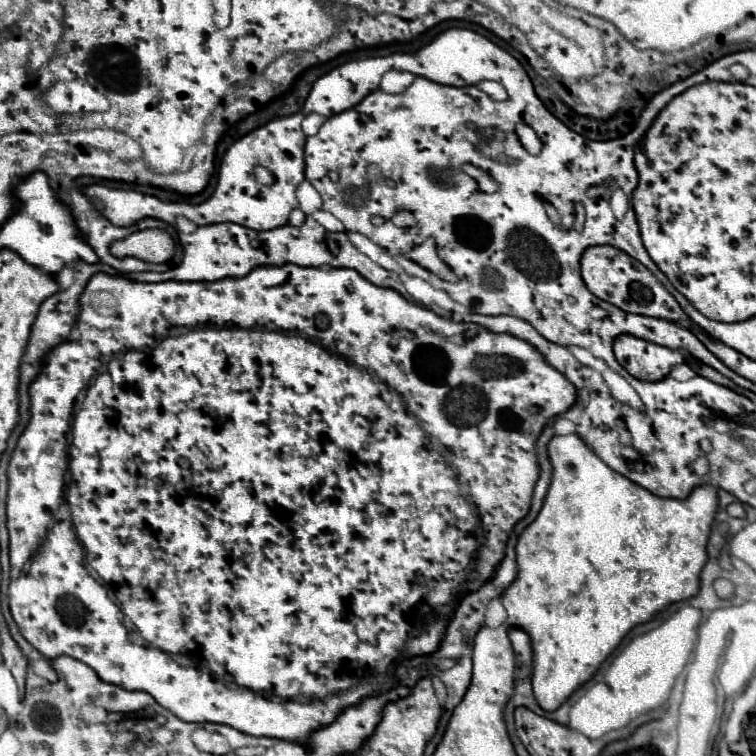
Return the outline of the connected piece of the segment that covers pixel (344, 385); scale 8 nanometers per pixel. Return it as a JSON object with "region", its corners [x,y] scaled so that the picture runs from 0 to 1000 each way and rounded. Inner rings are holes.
{"region":[[[380,348],[380,351],[372,351],[372,353],[340,353],[340,356],[335,356],[335,358],[332,358],[332,361],[329,361],[329,364],[324,364],[324,366],[319,366],[319,369],[295,369],[295,372],[284,372],[284,374],[245,374],[245,372],[216,372],[216,374],[179,374],[179,372],[171,372],[171,369],[163,369],[163,366],[144,366],[144,364],[139,364],[139,361],[128,361],[128,364],[123,364],[123,366],[120,366],[120,374],[115,374],[115,380],[112,380],[112,385],[110,385],[110,390],[107,390],[107,396],[104,396],[104,401],[107,401],[107,403],[104,403],[104,406],[107,406],[107,409],[104,409],[104,419],[102,419],[102,427],[99,427],[99,433],[102,433],[102,435],[104,435],[104,440],[107,440],[107,446],[104,446],[104,448],[102,448],[102,451],[83,451],[83,454],[81,454],[81,456],[75,456],[75,459],[70,459],[70,464],[65,464],[65,467],[62,467],[62,470],[60,470],[60,475],[57,475],[57,480],[54,480],[54,491],[52,491],[52,496],[49,496],[49,499],[46,499],[46,504],[44,504],[44,507],[41,507],[41,509],[40,509],[40,512],[38,512],[38,525],[40,525],[40,541],[38,541],[38,544],[40,544],[40,545],[41,545],[41,554],[40,554],[40,557],[38,557],[38,562],[36,562],[36,565],[33,565],[33,570],[30,570],[30,575],[28,575],[28,578],[25,578],[25,583],[22,583],[22,591],[20,591],[20,599],[17,599],[17,607],[15,607],[15,612],[12,612],[12,620],[9,620],[9,631],[12,631],[12,655],[9,655],[9,700],[12,700],[12,713],[15,713],[15,724],[12,724],[12,726],[15,726],[15,774],[12,774],[12,800],[15,800],[15,811],[17,811],[17,819],[20,819],[20,824],[22,824],[22,829],[25,829],[25,835],[28,835],[28,840],[30,840],[30,843],[33,843],[33,845],[36,845],[36,848],[38,848],[38,851],[41,851],[41,853],[44,853],[44,856],[46,856],[46,858],[49,858],[49,861],[52,861],[52,864],[57,864],[57,866],[60,866],[60,869],[62,869],[62,872],[73,872],[73,869],[78,869],[78,866],[91,866],[91,869],[97,869],[97,872],[104,872],[104,874],[110,874],[110,877],[115,877],[115,880],[118,880],[118,882],[123,882],[123,885],[126,885],[126,888],[128,888],[128,893],[131,893],[131,896],[134,896],[134,898],[136,898],[136,901],[142,901],[142,903],[149,903],[149,906],[157,906],[157,909],[165,909],[165,911],[171,911],[171,914],[194,914],[194,917],[197,917],[197,919],[200,919],[200,922],[202,922],[202,925],[205,925],[205,927],[208,927],[208,930],[210,930],[210,933],[216,933],[216,935],[218,935],[218,938],[224,938],[224,940],[226,940],[226,943],[229,943],[229,946],[234,946],[234,948],[237,948],[237,951],[242,951],[242,954],[253,954],[253,956],[271,956],[271,954],[276,954],[276,956],[298,956],[298,959],[303,959],[303,962],[308,962],[308,964],[313,964],[313,967],[321,967],[321,970],[327,970],[327,972],[351,972],[351,975],[364,975],[364,978],[380,978],[380,980],[393,980],[393,983],[403,983],[403,980],[406,980],[406,975],[409,975],[409,970],[411,970],[411,967],[417,967],[417,964],[419,964],[419,962],[427,962],[427,959],[433,959],[433,956],[438,956],[438,954],[440,954],[440,951],[443,951],[443,948],[446,948],[446,946],[448,946],[448,940],[454,940],[454,938],[456,938],[456,935],[462,935],[462,933],[470,933],[470,930],[475,930],[475,927],[478,927],[478,925],[480,925],[480,922],[485,922],[485,919],[493,919],[493,917],[501,917],[501,914],[504,914],[504,911],[517,911],[517,909],[520,909],[520,903],[507,903],[507,906],[493,906],[493,911],[491,911],[491,906],[488,906],[488,903],[483,903],[483,906],[467,906],[467,903],[470,903],[470,896],[480,896],[480,893],[488,893],[488,890],[493,890],[493,888],[499,888],[499,890],[507,890],[507,888],[509,888],[509,885],[512,885],[512,882],[515,882],[515,880],[517,880],[517,877],[520,877],[520,874],[522,874],[522,872],[525,872],[525,869],[528,869],[528,861],[530,861],[530,856],[533,856],[533,851],[536,851],[536,845],[538,845],[538,840],[541,840],[541,835],[546,835],[546,832],[549,832],[549,829],[554,829],[554,827],[565,827],[565,832],[562,832],[562,835],[560,835],[560,837],[557,837],[557,840],[554,840],[554,843],[546,843],[546,845],[541,845],[541,848],[538,848],[538,853],[536,853],[536,856],[534,856],[534,860],[533,860],[533,864],[532,864],[532,869],[533,869],[533,870],[534,870],[534,872],[541,872],[541,870],[544,870],[544,869],[546,869],[546,866],[562,866],[562,864],[573,864],[573,861],[575,861],[575,858],[578,858],[578,853],[581,853],[581,848],[583,848],[583,843],[586,843],[586,835],[589,835],[589,829],[591,829],[591,816],[589,816],[589,813],[581,813],[581,819],[578,819],[578,808],[581,808],[581,806],[594,806],[594,811],[597,811],[597,806],[602,806],[602,803],[604,803],[604,798],[607,798],[607,795],[610,795],[610,792],[612,792],[612,787],[618,787],[618,784],[620,784],[620,782],[618,782],[618,776],[620,776],[620,769],[623,769],[623,755],[628,755],[628,750],[634,750],[634,729],[631,729],[631,726],[634,726],[634,710],[636,710],[636,700],[639,700],[639,702],[642,702],[642,708],[644,708],[644,710],[642,710],[642,718],[639,718],[639,724],[649,724],[649,729],[655,729],[655,724],[660,724],[660,742],[663,742],[663,739],[665,739],[665,729],[668,729],[668,718],[671,718],[671,710],[673,710],[673,705],[676,705],[676,700],[679,700],[679,694],[681,694],[681,692],[684,692],[684,689],[687,689],[687,687],[692,687],[692,684],[694,684],[694,681],[697,681],[697,676],[700,676],[700,663],[702,663],[702,655],[705,655],[705,644],[708,644],[708,639],[710,639],[710,634],[713,634],[713,615],[710,615],[710,602],[708,602],[708,583],[710,583],[710,578],[713,578],[713,573],[716,573],[716,567],[718,567],[718,565],[721,565],[721,562],[724,562],[724,560],[726,560],[726,557],[731,557],[731,554],[734,554],[734,552],[737,552],[737,549],[742,549],[742,546],[747,546],[747,544],[750,544],[750,541],[753,541],[753,538],[755,538],[755,536],[758,536],[758,533],[761,533],[761,512],[758,512],[758,509],[755,509],[755,507],[753,507],[753,504],[750,504],[750,501],[747,501],[747,499],[745,499],[745,496],[742,496],[742,493],[739,493],[739,491],[734,491],[734,488],[729,488],[729,485],[726,485],[726,483],[724,483],[724,480],[721,480],[721,475],[718,475],[718,472],[716,472],[716,467],[713,467],[713,464],[710,464],[710,462],[708,462],[708,459],[702,459],[702,456],[700,456],[700,454],[697,454],[697,451],[692,451],[692,448],[684,448],[684,446],[679,446],[679,443],[671,443],[671,440],[665,440],[665,443],[657,443],[657,440],[649,440],[649,438],[644,438],[644,435],[639,435],[639,433],[636,433],[636,430],[628,430],[628,427],[602,427],[602,425],[597,425],[597,422],[586,422],[586,419],[581,419],[581,417],[575,417],[575,414],[573,414],[573,411],[567,411],[567,409],[560,409],[560,406],[557,406],[557,403],[549,403],[549,401],[541,401],[541,398],[538,398],[538,396],[533,396],[533,393],[530,393],[530,390],[528,390],[528,388],[525,388],[525,385],[520,385],[520,382],[507,382],[507,380],[499,380],[499,377],[493,377],[493,374],[488,374],[488,372],[485,372],[485,369],[483,369],[483,366],[478,366],[478,364],[475,364],[475,361],[472,361],[472,358],[467,358],[467,356],[443,356],[443,353],[396,353],[396,351],[385,351],[385,348]],[[422,417],[430,417],[430,419],[433,419],[433,427],[430,427],[430,433],[425,433],[425,435],[422,435],[422,430],[419,430],[419,419],[422,419]],[[136,470],[152,470],[152,475],[149,475],[149,478],[147,478],[147,480],[144,480],[144,488],[142,488],[142,480],[143,480],[143,471],[136,471]],[[610,507],[612,507],[612,522],[597,522],[597,520],[599,520],[599,517],[602,517],[602,515],[604,515],[604,512],[610,512]],[[110,515],[115,515],[115,528],[112,528],[112,533],[110,533],[110,541],[107,541],[107,544],[104,544],[104,546],[102,546],[102,549],[99,549],[99,554],[97,554],[97,536],[99,536],[99,528],[102,528],[102,522],[104,522],[104,520],[107,520],[107,517],[110,517]],[[91,570],[94,570],[94,578],[97,578],[97,581],[94,581],[94,612],[91,612],[91,583],[89,583],[89,573],[91,573]],[[581,586],[583,586],[583,589],[586,589],[586,591],[589,591],[589,594],[591,594],[591,597],[594,597],[594,602],[597,602],[597,604],[591,604],[591,607],[594,607],[594,612],[591,612],[591,610],[589,610],[589,602],[586,602],[586,597],[583,597],[583,589],[581,589]],[[89,615],[91,615],[91,620],[94,620],[94,626],[97,626],[97,642],[99,642],[99,647],[102,647],[102,660],[99,660],[99,663],[97,663],[97,665],[94,665],[94,685],[93,685],[93,688],[91,688],[91,689],[78,689],[78,687],[75,687],[75,684],[73,684],[73,679],[75,679],[75,673],[78,673],[78,668],[81,668],[81,665],[83,665],[83,649],[86,649],[86,636],[83,636],[83,631],[86,631],[86,623],[89,623]],[[104,716],[107,716],[107,718],[110,718],[110,724],[112,724],[112,731],[115,731],[115,742],[118,742],[118,747],[120,747],[120,750],[123,750],[123,753],[126,753],[126,755],[128,755],[128,758],[131,758],[131,761],[134,761],[134,766],[136,766],[136,769],[142,769],[142,771],[144,771],[144,774],[149,774],[149,782],[152,782],[152,790],[155,790],[155,798],[157,798],[157,803],[160,803],[160,806],[157,806],[157,803],[155,803],[155,800],[152,800],[152,798],[149,798],[149,795],[147,795],[147,792],[144,792],[144,787],[142,787],[142,779],[139,779],[139,776],[136,776],[136,774],[134,774],[134,771],[128,771],[128,769],[126,769],[126,766],[123,766],[123,763],[120,763],[120,761],[118,761],[118,758],[115,758],[115,753],[112,753],[112,734],[110,734],[110,724],[107,724],[107,718],[104,718]],[[163,811],[165,811],[165,813],[168,813],[168,816],[171,816],[171,819],[173,819],[173,821],[176,821],[176,827],[179,827],[179,829],[181,829],[181,835],[184,835],[184,837],[187,837],[187,840],[189,840],[189,843],[192,843],[192,845],[194,845],[194,848],[197,848],[197,851],[200,851],[200,853],[202,853],[202,856],[210,856],[210,861],[194,861],[194,856],[184,856],[184,853],[179,853],[179,851],[173,851],[173,848],[171,848],[171,845],[169,845],[169,841],[168,841],[168,832],[167,832],[167,829],[165,829],[165,827],[163,827]],[[221,864],[245,864],[245,866],[253,866],[253,869],[255,869],[255,872],[261,872],[261,877],[266,877],[266,880],[271,880],[271,882],[274,882],[274,885],[276,885],[276,888],[279,888],[279,890],[282,890],[282,893],[284,893],[284,896],[290,896],[290,898],[306,898],[306,903],[311,903],[311,906],[308,906],[308,909],[303,909],[303,906],[298,906],[298,903],[292,903],[292,901],[287,901],[287,898],[282,898],[282,896],[279,896],[279,893],[271,893],[271,890],[269,890],[269,888],[266,888],[266,885],[261,885],[261,882],[239,882],[239,880],[237,880],[237,877],[231,877],[231,874],[229,874],[229,872],[226,872],[226,869],[224,869],[224,866],[221,866]],[[396,917],[401,917],[401,919],[409,919],[409,922],[422,922],[422,925],[411,925],[411,927],[406,927],[406,930],[396,930],[396,927],[390,927],[390,925],[380,925],[380,927],[358,927],[358,925],[353,925],[353,922],[361,922],[361,919],[369,919],[369,922],[390,922],[390,919],[396,919]]]}

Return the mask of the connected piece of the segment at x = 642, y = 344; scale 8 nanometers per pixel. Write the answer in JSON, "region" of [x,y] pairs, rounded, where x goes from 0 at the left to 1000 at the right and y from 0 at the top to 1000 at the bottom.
{"region":[[[821,443],[811,454],[816,478],[848,504],[872,504],[880,501],[893,483],[909,480],[909,472],[901,464],[890,464],[874,456],[866,456],[837,443]]]}

